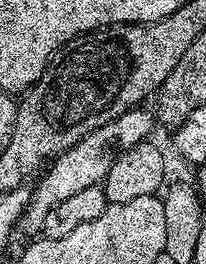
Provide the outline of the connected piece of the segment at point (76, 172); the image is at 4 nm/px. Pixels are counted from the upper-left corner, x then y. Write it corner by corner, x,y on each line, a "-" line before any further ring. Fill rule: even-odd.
144,109
127,110
122,116
110,120
102,128
91,130
81,142
60,154
51,163
52,168
37,186
36,194
34,190
31,195
22,215
23,225
26,224
30,229
39,231
43,227
46,212
50,212
50,208
54,208
54,204
62,204
62,200
74,196
74,192
82,192
82,188
101,185
120,154
134,148
140,142
149,141
153,137
151,134
152,126
154,127
154,114
151,109

